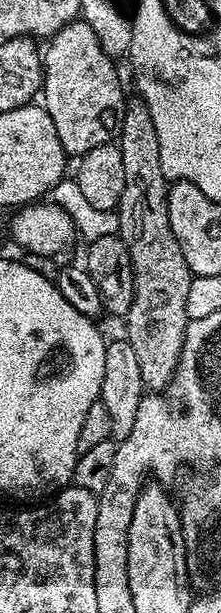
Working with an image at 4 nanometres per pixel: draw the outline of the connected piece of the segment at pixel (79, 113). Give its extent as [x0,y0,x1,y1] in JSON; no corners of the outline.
[40,18,128,158]

